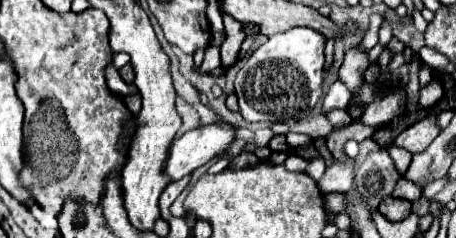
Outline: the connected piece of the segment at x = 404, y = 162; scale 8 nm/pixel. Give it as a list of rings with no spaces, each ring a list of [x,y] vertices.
[[[396,144],[388,146],[388,154],[392,156],[392,160],[394,160],[396,168],[400,170],[400,174],[404,174],[406,168],[408,168],[408,164],[410,164],[410,160],[412,160],[412,154],[408,150],[404,150],[404,148],[398,148]]]

